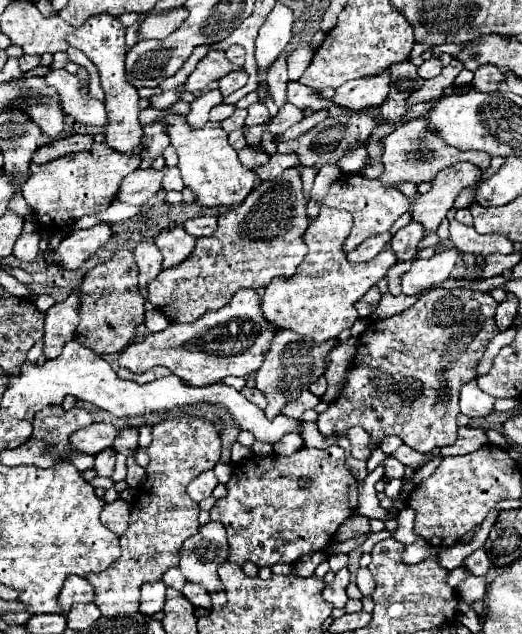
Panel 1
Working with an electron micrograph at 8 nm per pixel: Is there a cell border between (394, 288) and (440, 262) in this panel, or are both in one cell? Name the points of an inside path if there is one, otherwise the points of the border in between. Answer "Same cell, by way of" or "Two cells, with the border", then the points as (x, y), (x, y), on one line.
Two cells, with the border (402, 293), (401, 275), (409, 271), (409, 269), (412, 267), (412, 262)

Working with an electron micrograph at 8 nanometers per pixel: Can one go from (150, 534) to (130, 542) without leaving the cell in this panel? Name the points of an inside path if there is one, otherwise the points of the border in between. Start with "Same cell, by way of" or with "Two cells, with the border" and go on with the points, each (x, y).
Same cell, by way of (141, 544)

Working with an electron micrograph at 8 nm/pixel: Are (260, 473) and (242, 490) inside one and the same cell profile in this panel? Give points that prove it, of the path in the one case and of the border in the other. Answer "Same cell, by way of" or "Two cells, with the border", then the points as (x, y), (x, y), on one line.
Same cell, by way of (251, 484)

